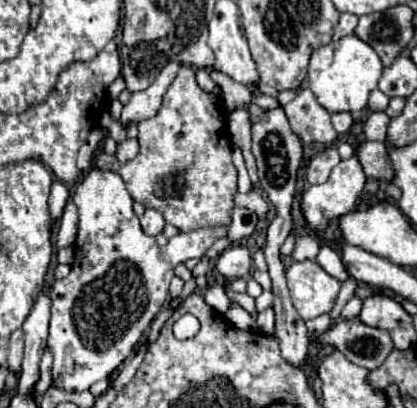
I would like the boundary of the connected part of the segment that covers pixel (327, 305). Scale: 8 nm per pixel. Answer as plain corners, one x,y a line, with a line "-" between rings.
315,261
293,263
287,269
287,283
293,305
303,321
325,315
333,309
341,281
327,275

